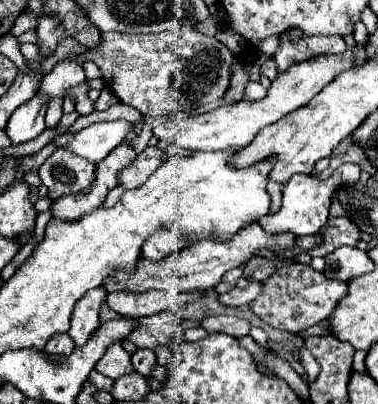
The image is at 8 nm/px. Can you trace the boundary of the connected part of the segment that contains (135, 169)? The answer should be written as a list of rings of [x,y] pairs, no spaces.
[[[146,147],[140,155],[136,155],[136,159],[124,167],[118,175],[118,185],[124,187],[124,189],[134,189],[134,187],[140,187],[148,175],[164,161],[162,157],[162,151],[156,149],[156,147]]]

